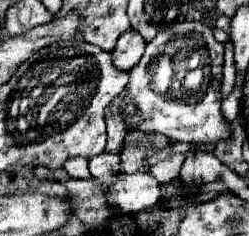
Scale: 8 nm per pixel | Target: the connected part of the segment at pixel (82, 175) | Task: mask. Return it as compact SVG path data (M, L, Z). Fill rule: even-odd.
M72 157L70 161L66 161L64 169L72 179L88 179L88 181L92 179L92 175L88 171L88 161L82 157Z

